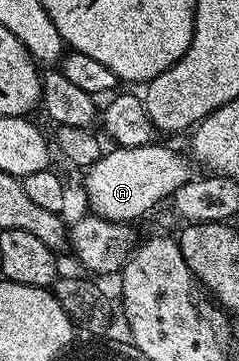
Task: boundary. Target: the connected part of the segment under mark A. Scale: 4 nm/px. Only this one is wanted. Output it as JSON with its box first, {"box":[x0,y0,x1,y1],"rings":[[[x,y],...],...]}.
{"box":[84,143,194,223],"rings":[[[153,143],[142,147],[109,148],[93,165],[88,166],[84,177],[84,193],[93,214],[107,221],[136,223],[159,201],[167,202],[182,187],[182,183],[192,180],[194,165],[187,156],[168,145]]]}

